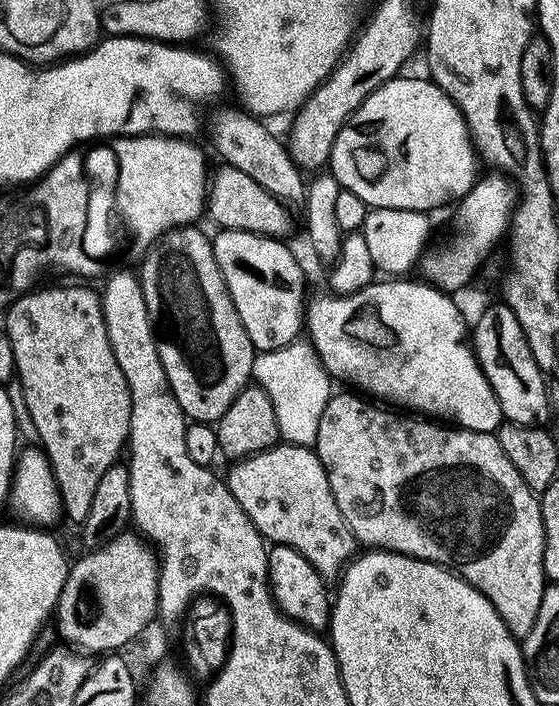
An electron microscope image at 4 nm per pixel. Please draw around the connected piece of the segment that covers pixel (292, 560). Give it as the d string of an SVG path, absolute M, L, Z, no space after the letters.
M279 546L273 549L264 557L265 595L273 611L295 631L310 638L323 637L323 632L330 628L325 589L298 554Z

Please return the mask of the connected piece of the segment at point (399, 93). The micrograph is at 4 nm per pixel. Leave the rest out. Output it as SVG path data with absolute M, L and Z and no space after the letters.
M399 76L388 80L367 96L335 139L329 173L343 191L358 194L369 209L405 208L411 212L431 213L432 208L459 201L478 179L480 162L464 115L437 84L422 78Z

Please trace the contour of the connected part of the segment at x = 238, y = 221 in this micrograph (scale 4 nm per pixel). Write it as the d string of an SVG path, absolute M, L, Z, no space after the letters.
M220 166L210 176L208 195L206 197L206 216L212 219L217 229L237 228L243 232L253 232L259 236L287 237L292 228L292 216L289 205L268 193L254 178L242 174L242 170Z

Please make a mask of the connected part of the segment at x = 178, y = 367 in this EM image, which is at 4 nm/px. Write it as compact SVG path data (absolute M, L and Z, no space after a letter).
M199 227L172 228L156 241L156 252L142 269L144 292L142 299L148 315L148 327L156 338L158 358L166 366L166 378L174 398L190 424L216 426L238 394L253 383L252 343L228 297L218 262L212 253L211 239L199 232Z

